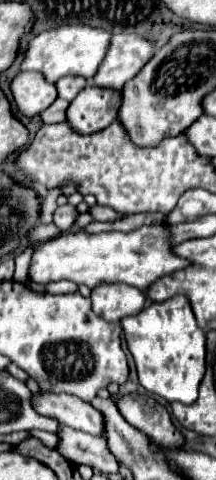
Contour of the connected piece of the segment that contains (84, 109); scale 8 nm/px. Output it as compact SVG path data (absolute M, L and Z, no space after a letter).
M87 85L69 105L67 123L79 135L89 135L105 129L117 119L117 107L121 101L119 91L99 89Z

